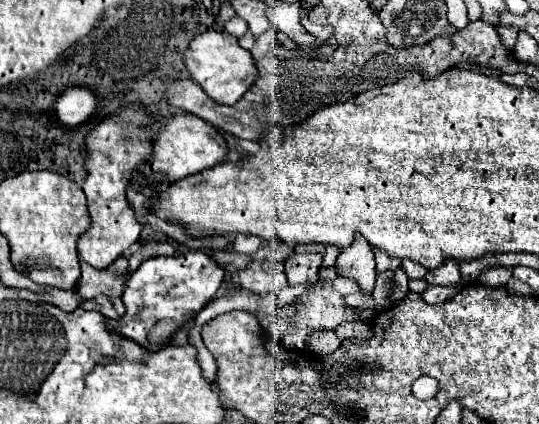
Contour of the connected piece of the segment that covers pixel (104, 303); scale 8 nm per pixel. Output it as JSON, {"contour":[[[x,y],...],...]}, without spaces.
{"contour":[[[100,295],[100,297],[94,297],[94,299],[90,299],[90,301],[82,301],[80,305],[82,305],[84,309],[98,311],[98,313],[102,313],[102,315],[106,315],[106,317],[114,319],[114,321],[120,317],[120,315],[116,313],[116,309],[114,309],[112,301],[108,299],[108,295]]]}

